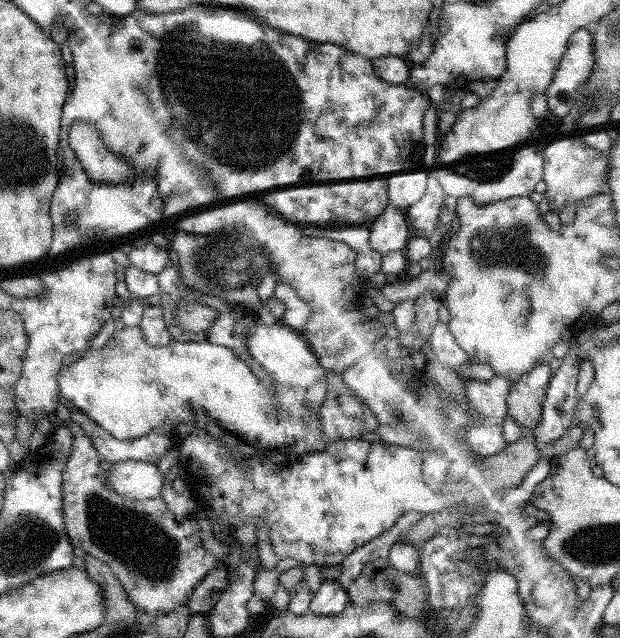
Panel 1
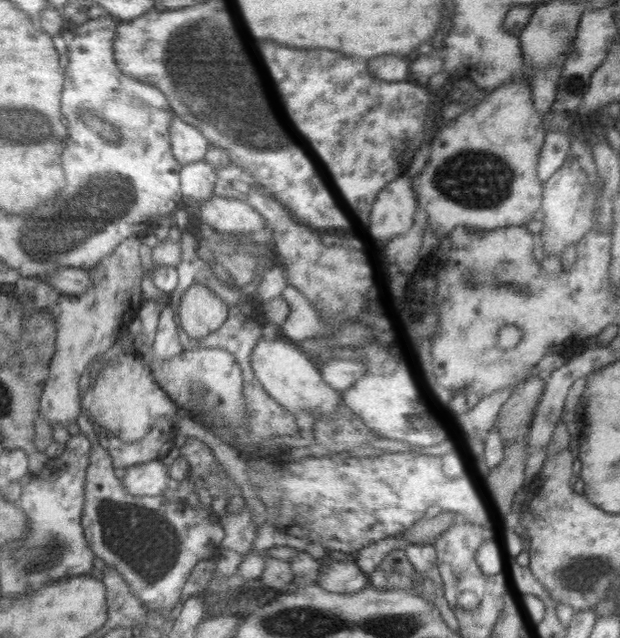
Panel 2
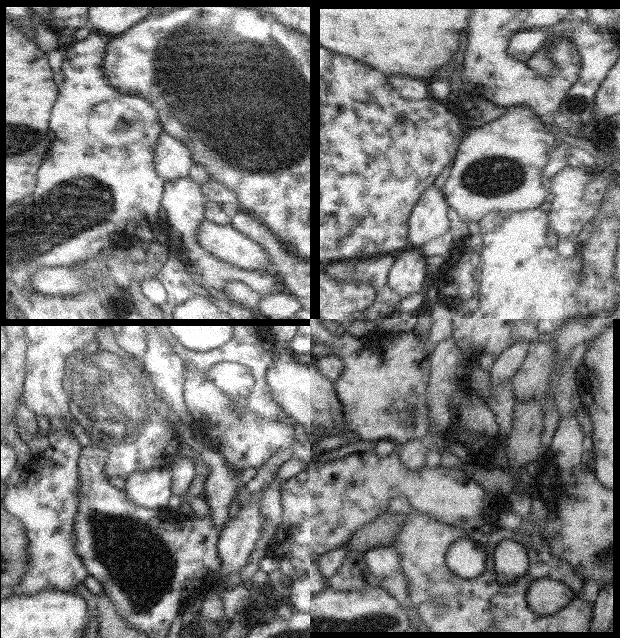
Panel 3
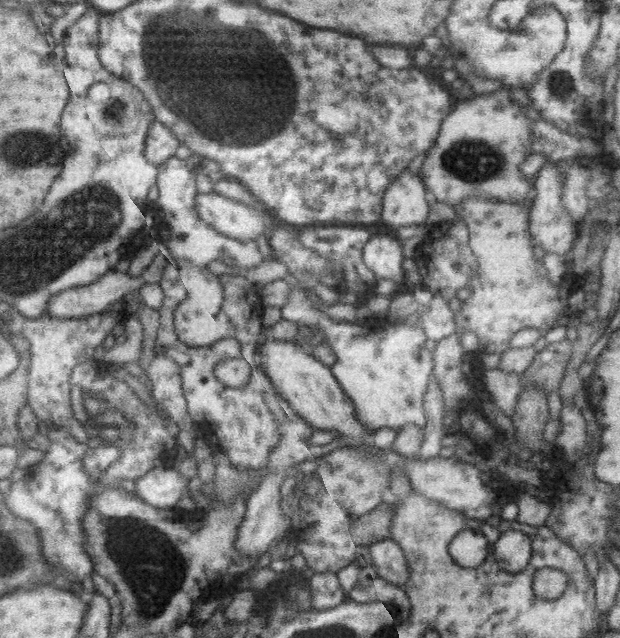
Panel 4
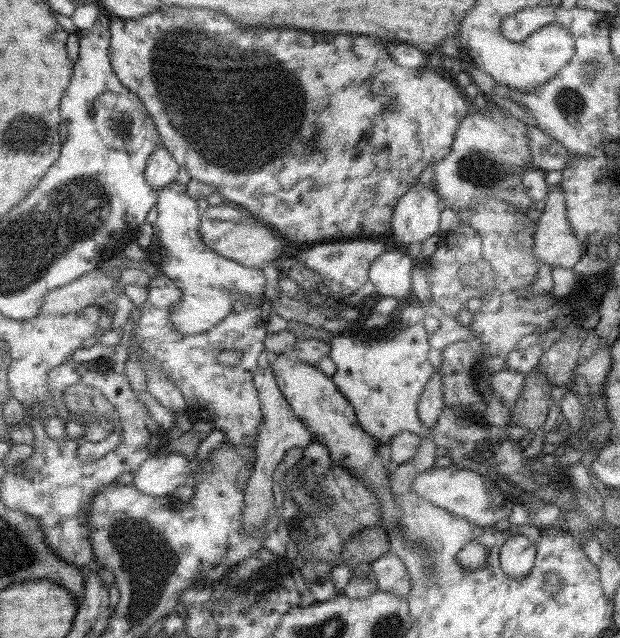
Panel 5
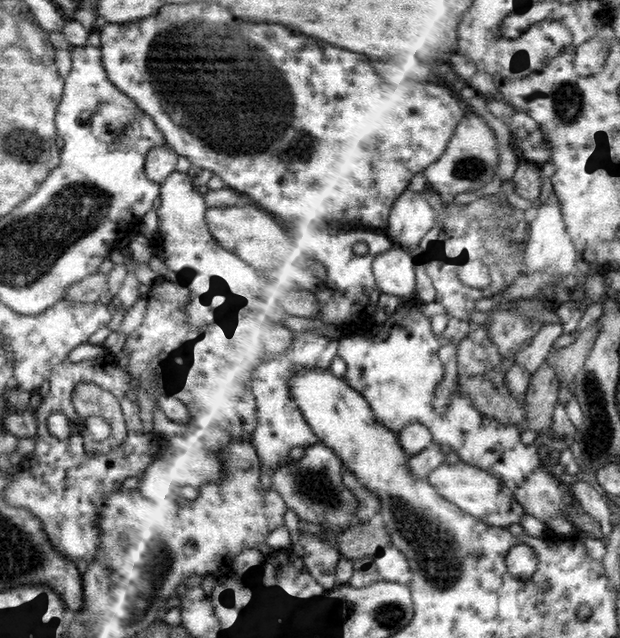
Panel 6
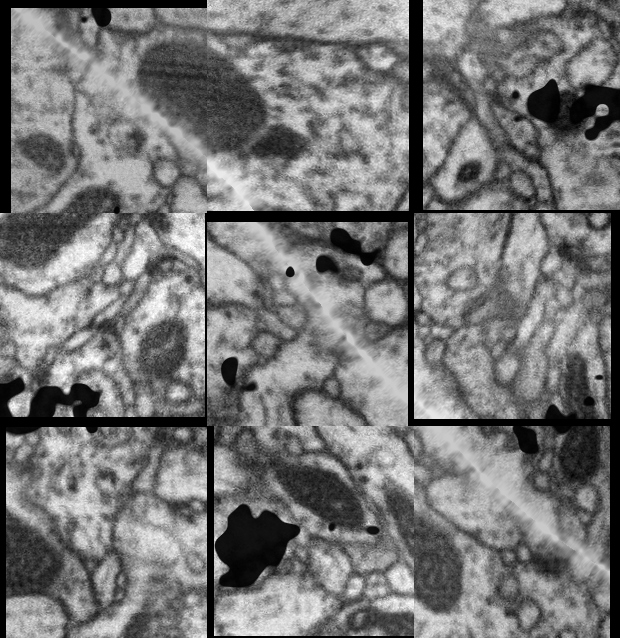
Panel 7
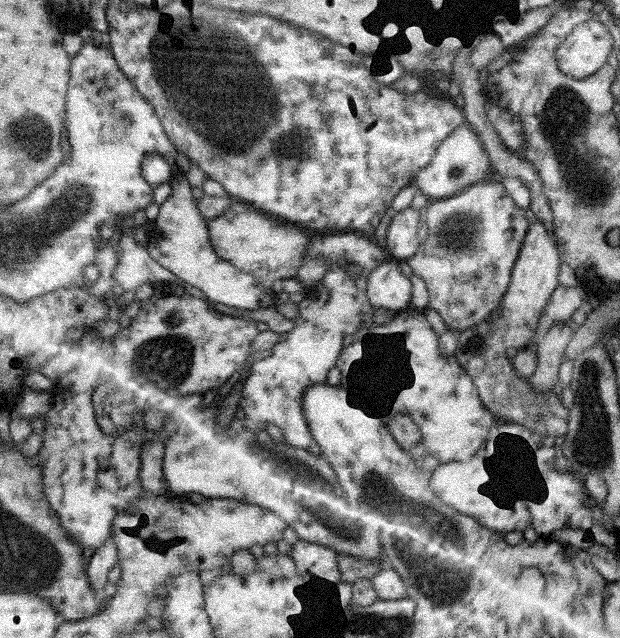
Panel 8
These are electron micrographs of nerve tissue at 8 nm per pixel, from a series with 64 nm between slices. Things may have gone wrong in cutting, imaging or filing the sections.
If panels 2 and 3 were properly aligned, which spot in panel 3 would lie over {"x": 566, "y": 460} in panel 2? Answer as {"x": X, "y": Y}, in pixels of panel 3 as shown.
{"x": 575, "y": 436}

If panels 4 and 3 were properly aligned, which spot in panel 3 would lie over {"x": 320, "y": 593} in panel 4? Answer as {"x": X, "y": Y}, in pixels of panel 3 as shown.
{"x": 308, "y": 593}

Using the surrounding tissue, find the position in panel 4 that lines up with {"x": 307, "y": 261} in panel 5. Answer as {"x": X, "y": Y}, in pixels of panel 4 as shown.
{"x": 302, "y": 243}

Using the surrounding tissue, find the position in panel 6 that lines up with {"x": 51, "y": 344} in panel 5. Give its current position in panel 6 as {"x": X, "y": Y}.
{"x": 60, "y": 339}

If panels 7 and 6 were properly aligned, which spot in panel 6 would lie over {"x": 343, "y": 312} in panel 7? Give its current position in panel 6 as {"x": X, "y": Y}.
{"x": 356, "y": 290}

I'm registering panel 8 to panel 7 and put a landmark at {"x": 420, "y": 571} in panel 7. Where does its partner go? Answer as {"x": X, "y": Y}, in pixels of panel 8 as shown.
{"x": 427, "y": 568}

